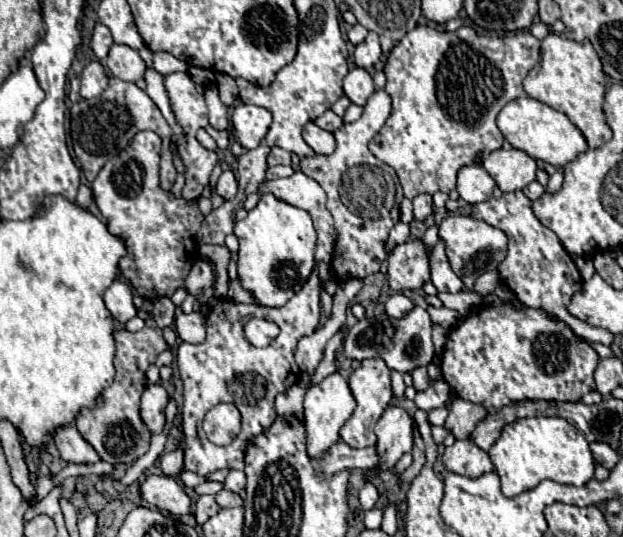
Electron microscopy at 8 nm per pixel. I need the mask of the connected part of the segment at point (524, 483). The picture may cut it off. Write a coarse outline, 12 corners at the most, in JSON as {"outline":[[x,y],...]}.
{"outline":[[562,417],[506,425],[490,457],[504,497],[582,487],[594,457]]}

